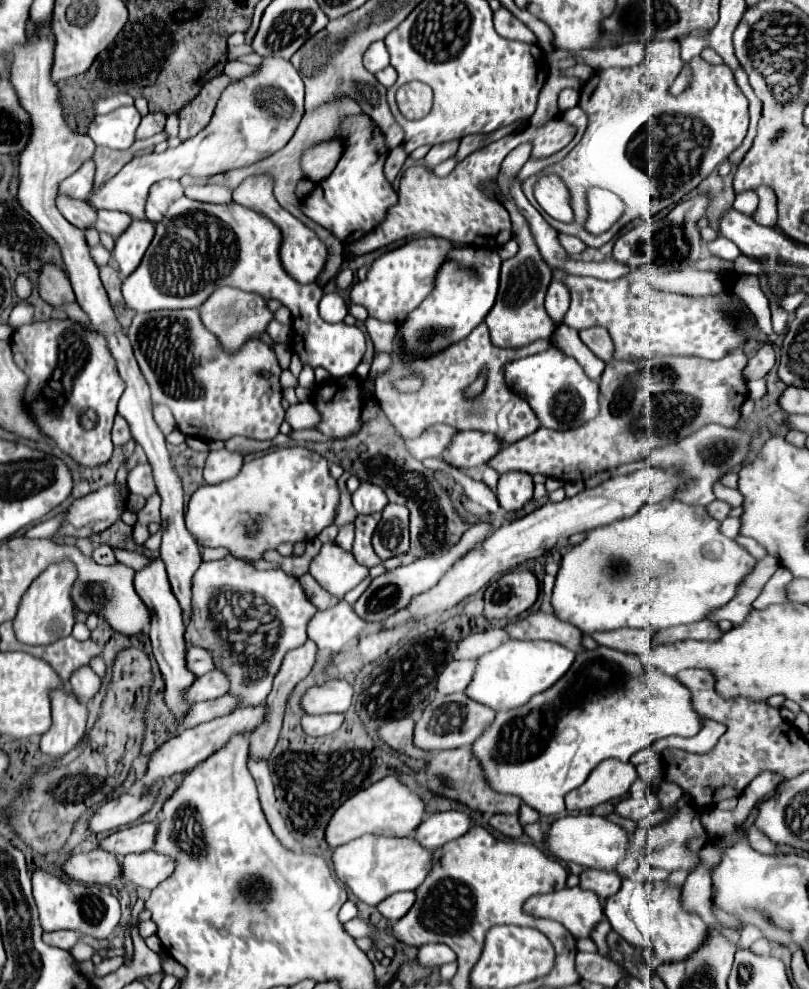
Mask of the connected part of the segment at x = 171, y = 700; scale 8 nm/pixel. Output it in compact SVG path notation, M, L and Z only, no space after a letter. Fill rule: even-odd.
M151 558L149 566L135 572L135 590L141 596L141 600L147 604L147 608L153 610L149 638L153 644L153 656L159 664L159 670L165 678L165 684L167 684L165 702L167 702L169 710L175 714L175 718L183 718L191 706L183 698L183 690L193 684L195 676L185 666L185 638L183 638L185 626L181 620L181 606L179 606L175 594L171 592L171 584L167 580L167 572L165 572L165 566L161 564L161 558Z

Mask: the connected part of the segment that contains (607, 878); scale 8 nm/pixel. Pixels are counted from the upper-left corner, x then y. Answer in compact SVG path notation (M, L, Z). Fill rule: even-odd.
M587 868L579 874L579 886L585 890L591 890L599 896L601 902L605 902L609 896L613 896L621 888L621 876L617 872L605 872L605 870L593 870Z

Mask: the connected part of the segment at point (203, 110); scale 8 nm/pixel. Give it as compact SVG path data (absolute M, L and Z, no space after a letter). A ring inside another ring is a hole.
M217 76L213 80L209 80L201 92L179 112L179 118L181 118L181 124L179 124L179 138L181 140L187 140L191 136L195 136L197 132L201 132L209 120L211 120L211 114L215 110L215 104L221 96L221 92L229 86L229 78L227 76Z

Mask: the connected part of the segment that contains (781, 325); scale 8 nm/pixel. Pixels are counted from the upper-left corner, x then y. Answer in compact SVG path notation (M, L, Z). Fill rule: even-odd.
M771 306L771 312L773 312L773 332L781 334L789 322L789 314L777 306Z

